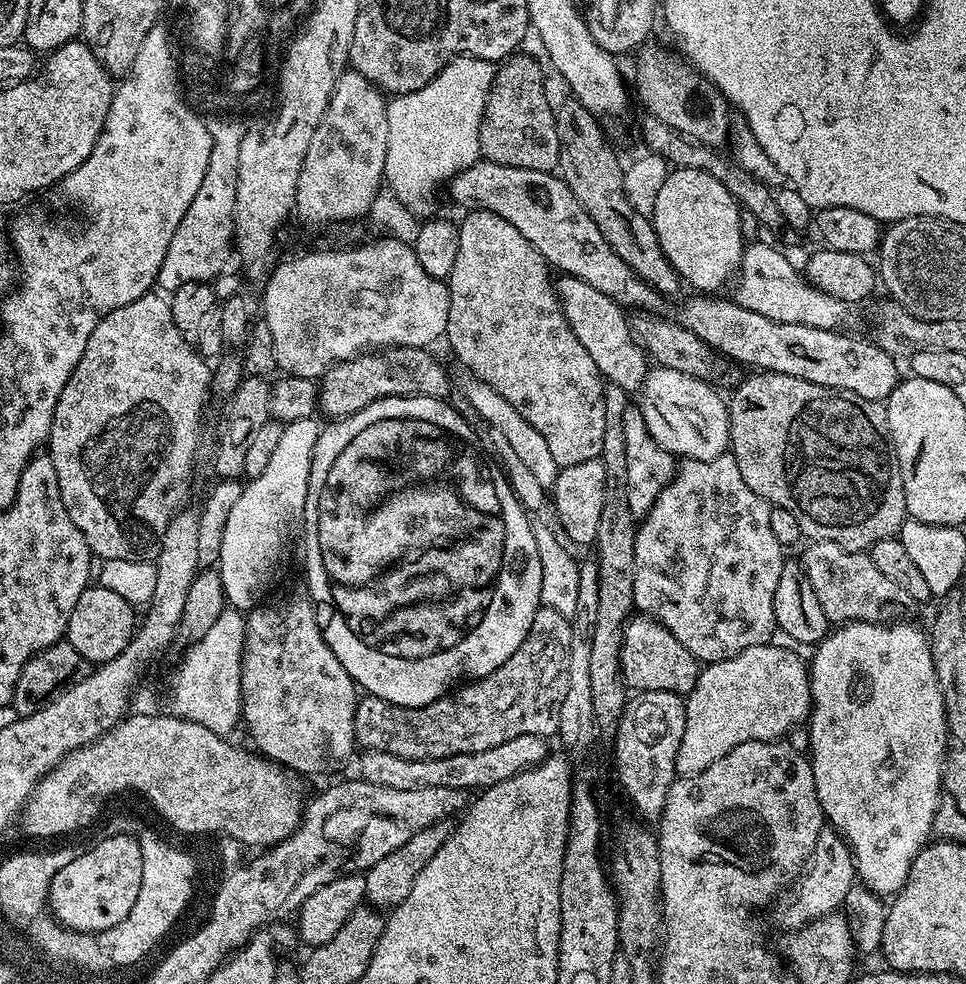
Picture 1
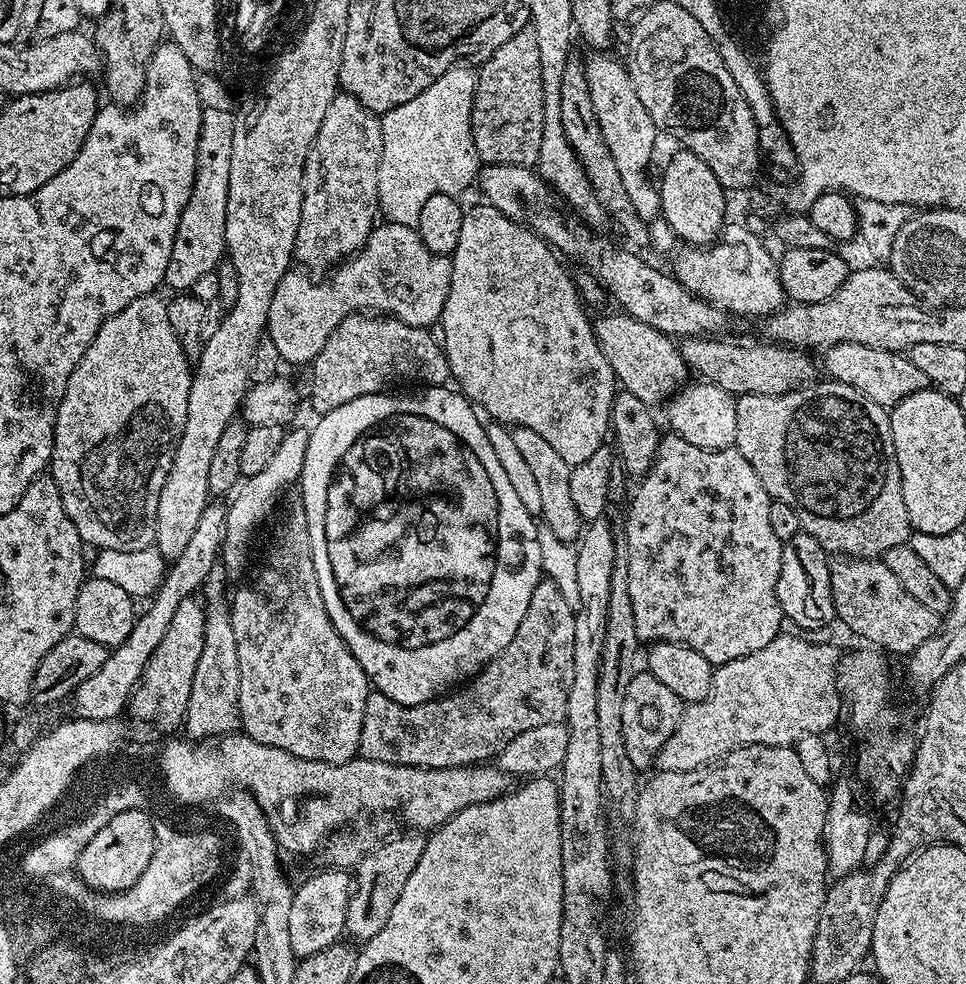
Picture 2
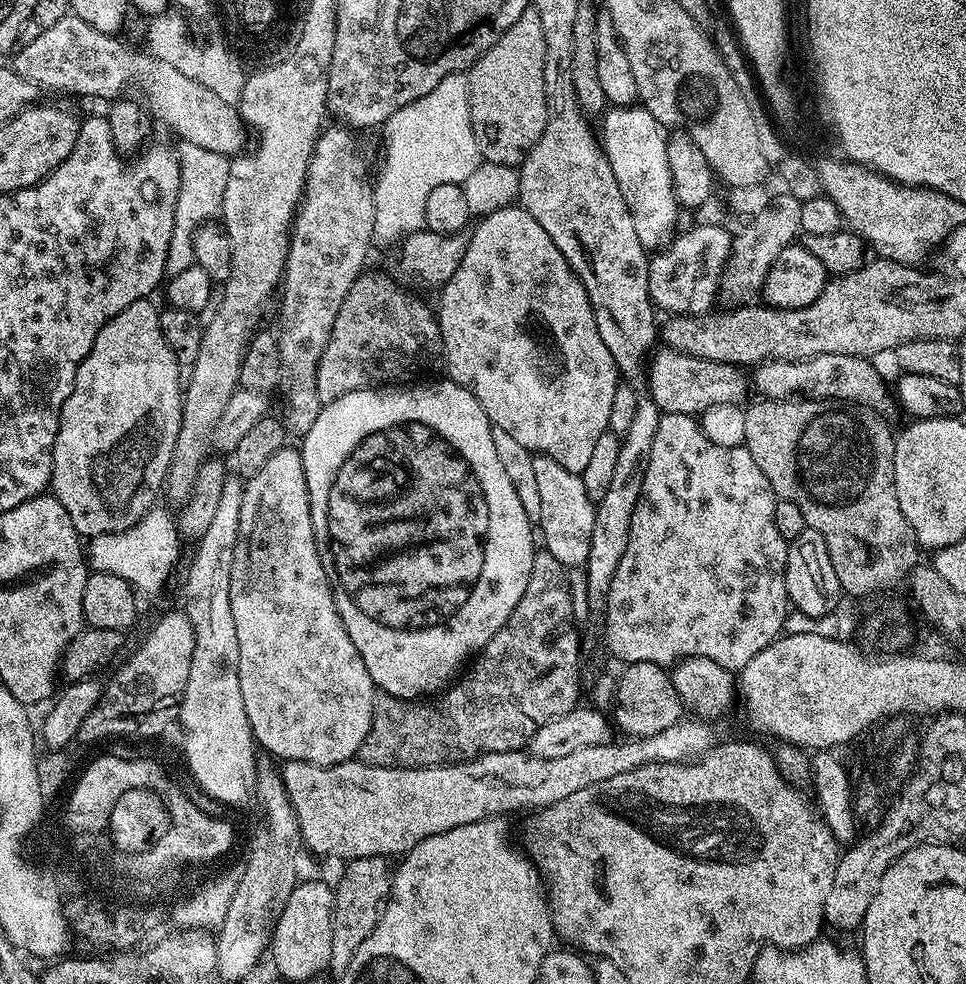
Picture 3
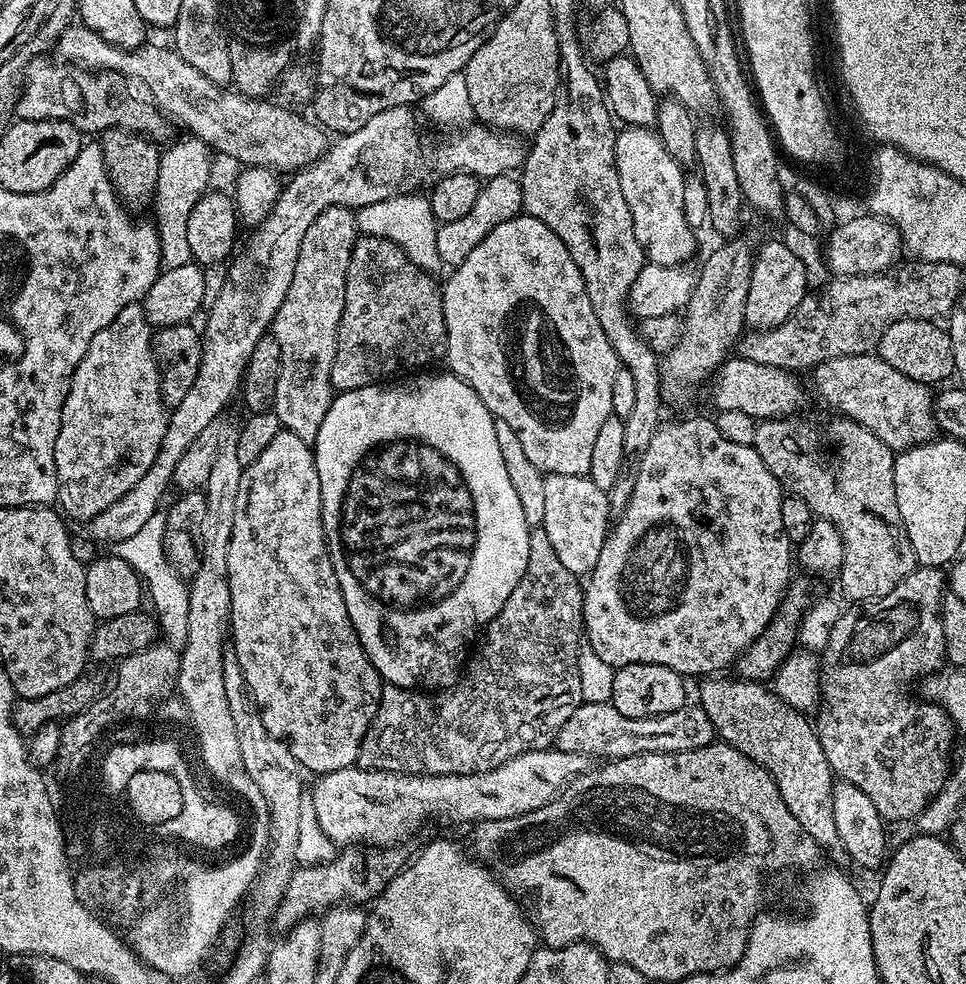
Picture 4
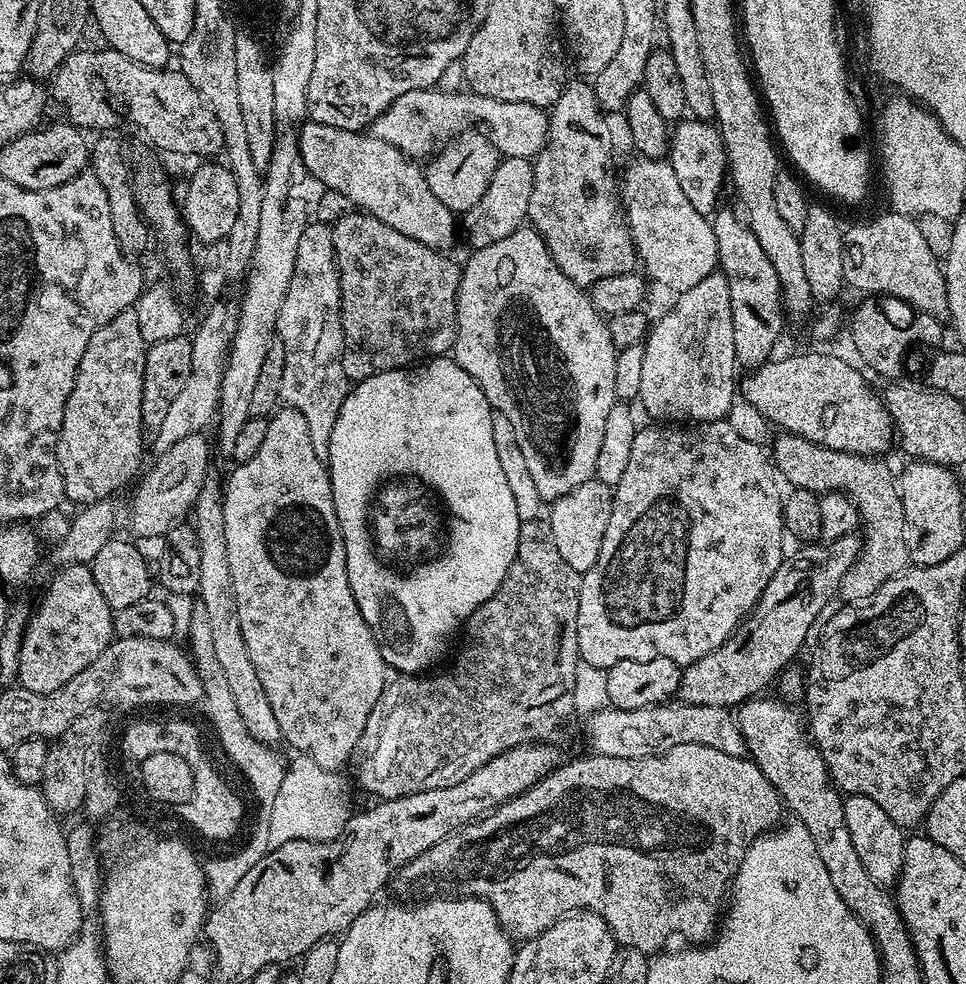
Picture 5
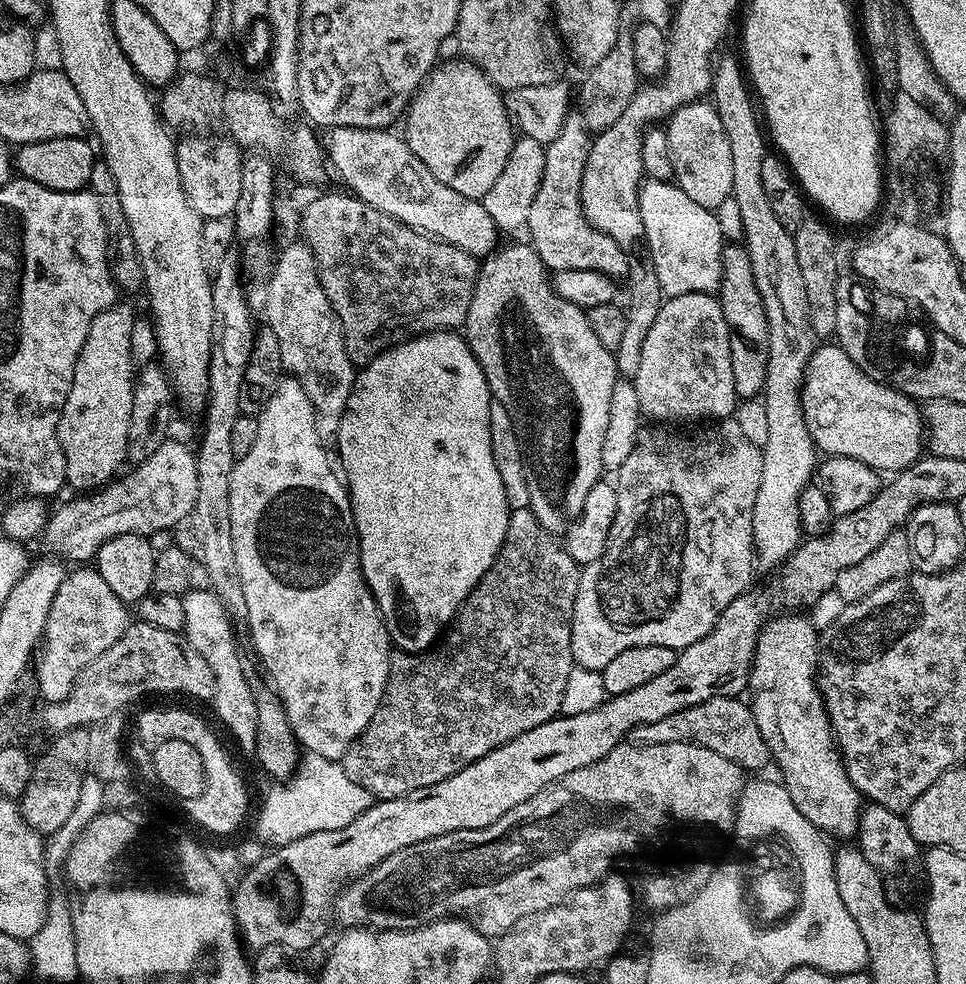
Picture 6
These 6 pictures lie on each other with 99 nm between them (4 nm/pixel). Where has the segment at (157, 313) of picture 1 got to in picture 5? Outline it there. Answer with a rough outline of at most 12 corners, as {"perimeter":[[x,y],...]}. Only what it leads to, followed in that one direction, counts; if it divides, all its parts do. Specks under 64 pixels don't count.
{"perimeter":[[135,307],[97,328],[64,407],[65,501],[115,497],[146,452]]}

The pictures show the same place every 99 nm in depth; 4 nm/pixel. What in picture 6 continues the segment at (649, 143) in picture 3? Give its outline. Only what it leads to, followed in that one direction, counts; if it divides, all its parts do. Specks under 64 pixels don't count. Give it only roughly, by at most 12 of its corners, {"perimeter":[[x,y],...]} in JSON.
{"perimeter":[[675,182],[641,183],[665,297],[715,293],[725,238]]}

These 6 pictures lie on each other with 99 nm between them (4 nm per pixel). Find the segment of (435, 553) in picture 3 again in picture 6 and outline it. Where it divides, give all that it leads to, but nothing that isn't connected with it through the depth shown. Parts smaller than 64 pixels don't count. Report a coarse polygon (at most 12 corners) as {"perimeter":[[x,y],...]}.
{"perimeter":[[426,332],[356,373],[360,569],[426,652],[506,538],[492,392]]}

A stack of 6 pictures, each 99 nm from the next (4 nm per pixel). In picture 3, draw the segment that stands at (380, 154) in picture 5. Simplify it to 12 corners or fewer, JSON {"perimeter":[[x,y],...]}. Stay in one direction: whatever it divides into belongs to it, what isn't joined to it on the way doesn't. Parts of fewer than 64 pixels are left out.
{"perimeter":[[62,17],[11,57],[41,90],[123,97],[183,143],[241,155],[246,125],[167,62]]}

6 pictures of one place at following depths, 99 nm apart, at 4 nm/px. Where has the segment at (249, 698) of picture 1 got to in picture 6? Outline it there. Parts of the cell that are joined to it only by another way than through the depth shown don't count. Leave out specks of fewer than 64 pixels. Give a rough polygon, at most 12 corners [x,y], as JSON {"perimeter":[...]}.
{"perimeter":[[282,378],[230,474],[252,648],[343,761],[388,681],[345,481]]}

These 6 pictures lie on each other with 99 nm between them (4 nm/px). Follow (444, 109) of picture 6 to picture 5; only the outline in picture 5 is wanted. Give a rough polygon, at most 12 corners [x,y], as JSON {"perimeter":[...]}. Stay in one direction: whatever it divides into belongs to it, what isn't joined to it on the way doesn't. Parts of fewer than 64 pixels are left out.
{"perimeter":[[465,130],[424,177],[438,202],[463,214],[486,194],[501,154]]}

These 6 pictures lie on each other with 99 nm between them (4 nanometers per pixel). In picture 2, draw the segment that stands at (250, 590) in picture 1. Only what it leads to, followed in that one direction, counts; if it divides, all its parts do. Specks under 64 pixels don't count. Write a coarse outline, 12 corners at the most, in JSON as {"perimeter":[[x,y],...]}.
{"perimeter":[[287,429],[270,463],[247,477],[228,504],[224,562],[248,560],[256,527],[280,492],[295,485],[309,429]]}

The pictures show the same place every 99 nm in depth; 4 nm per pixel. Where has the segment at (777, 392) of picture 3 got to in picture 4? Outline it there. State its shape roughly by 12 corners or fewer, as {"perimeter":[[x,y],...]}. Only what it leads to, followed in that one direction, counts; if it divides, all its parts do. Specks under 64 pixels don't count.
{"perimeter":[[878,354],[811,369],[816,392],[894,454],[937,435],[929,385]]}

